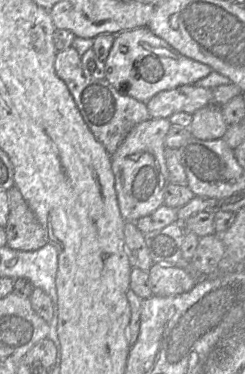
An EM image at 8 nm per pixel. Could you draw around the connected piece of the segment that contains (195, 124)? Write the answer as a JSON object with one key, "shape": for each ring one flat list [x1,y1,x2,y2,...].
{"shape":[[211,103,192,115,189,126,192,137,200,140,215,140,224,136,228,128,220,106]]}

